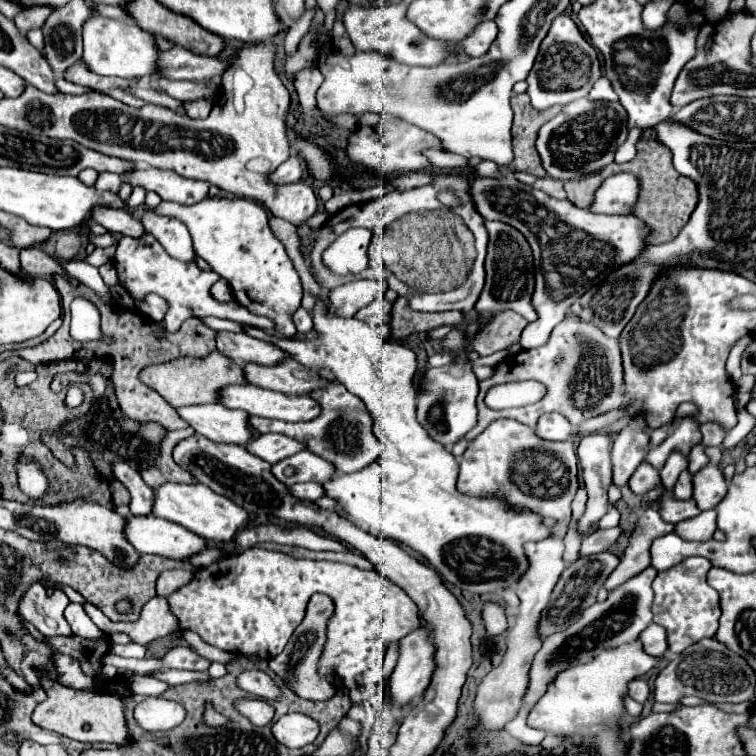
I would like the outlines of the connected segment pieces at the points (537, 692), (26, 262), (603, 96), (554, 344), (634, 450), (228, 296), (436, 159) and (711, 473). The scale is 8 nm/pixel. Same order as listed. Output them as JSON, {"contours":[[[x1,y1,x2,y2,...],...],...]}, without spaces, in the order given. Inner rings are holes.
{"contours":[[[648,566,646,570,638,572,638,576,632,576,630,580,626,580,626,584,620,584,618,588,614,588,614,592,610,592,604,602,596,602,594,606,586,608,584,614,574,624,570,624,570,628,556,632,554,636,548,636,544,640,544,644,538,650,538,654,534,656,534,662,530,668,530,684,528,684,528,692,524,694,524,700,522,700,524,706,518,710,514,720,510,720,506,724,506,730,514,738,524,738,524,740,520,740,524,744,540,744,544,740,546,732,528,726,526,716,528,716,530,708,544,696,548,684,554,682,554,676,558,672,572,668,574,664,586,664,586,660,592,660,600,650,630,644,640,636,640,632,652,622,652,610,650,610,652,600,654,600,652,580,656,578,656,574,658,574,658,570]],[[38,247,20,250,20,268,28,276,36,276,36,278,40,276,40,278,44,278,44,276,58,274,58,276,66,278,72,286,80,286,80,282,76,278,72,278,72,276,66,274,66,270,62,268,62,264,56,258,48,256,46,252,42,252]],[[602,76,596,84,594,84,594,88,590,90,590,94,588,94,588,98,590,100,618,100,618,96,614,94,614,88,612,88,612,84,610,84,610,80,606,80,606,76]],[[568,316,552,330,552,334,544,346,506,358,504,362,498,364,494,376,480,382,478,422,476,422,474,430,470,430,466,434,466,440,474,440,490,422,494,422,498,418,512,418,526,426,534,426,542,414,560,412,572,422,572,426,578,426,592,416,598,416,602,412,618,408,624,400,626,400,624,372,622,372,618,340,604,336,592,322,580,322,574,316],[558,354,564,354,564,360,560,364,554,362,554,358],[520,380,540,380,542,384,546,384,548,394,540,402,524,406,524,408,490,410,484,404,484,394,488,388,492,388,496,384,520,382]],[[640,412,634,414,630,426,626,426,612,448,612,466,614,466,614,484,624,486,632,472,640,466,650,450,650,428]],[[218,280,212,286,212,296,216,296,216,300,220,300,220,302,230,302,232,300,232,290,230,290,228,282,226,280]],[[428,150,426,156,432,160,432,166,436,170,452,170,452,168,464,168,468,166,468,160,462,156,456,156,452,152,438,152,438,150]],[[706,464,702,470,694,474,694,500,700,510,710,510,722,502,728,492,728,484,722,468,714,464]]]}

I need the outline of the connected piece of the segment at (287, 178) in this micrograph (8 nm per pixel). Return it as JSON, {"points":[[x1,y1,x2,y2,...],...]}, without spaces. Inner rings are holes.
{"points":[[292,154,276,172,274,172,274,182,278,184,288,184,288,182,298,182,302,178,302,158]]}

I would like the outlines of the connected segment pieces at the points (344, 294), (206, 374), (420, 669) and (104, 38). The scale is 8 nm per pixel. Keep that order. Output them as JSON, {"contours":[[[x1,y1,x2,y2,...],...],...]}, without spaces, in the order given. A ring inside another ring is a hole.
{"contours":[[[386,278,380,280,354,280,342,286,336,286,326,294,326,302,330,304,330,312,338,316,354,316,360,308,368,306,388,288]],[[212,352,206,358,192,358,192,356,182,356,166,364,158,366,148,366,142,374,140,380,148,386,152,386,156,392,160,392,166,402,170,402,174,408,182,406,192,406,192,404,214,404,218,402,220,390,230,386,230,384,246,384,244,370,242,366,238,368,236,362,230,358,222,356,220,352]],[[418,626,398,642,398,664,390,680,390,694,396,706,408,704,416,694,424,692,434,674,434,642,432,632]],[[92,16,84,24,84,56,82,62,94,74,118,76,118,78,142,78,158,74,158,46,150,32,138,28,134,22,110,20,104,16]]]}

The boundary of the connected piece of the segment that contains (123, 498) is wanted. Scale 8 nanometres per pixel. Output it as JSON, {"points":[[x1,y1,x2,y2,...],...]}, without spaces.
{"points":[[112,480,112,482,110,482,110,488,112,488,112,496,114,496,114,504,116,504,116,506,128,504,128,490,126,490,120,482]]}

